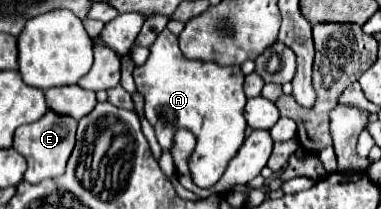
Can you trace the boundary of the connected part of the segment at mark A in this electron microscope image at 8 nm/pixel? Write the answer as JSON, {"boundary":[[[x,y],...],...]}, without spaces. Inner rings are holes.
{"boundary":[[[167,28],[149,50],[151,54],[145,64],[133,70],[137,92],[145,100],[145,118],[157,130],[161,148],[169,152],[177,128],[187,128],[195,134],[197,146],[189,159],[191,180],[199,188],[211,188],[219,182],[245,138],[247,122],[243,108],[247,98],[243,94],[243,72],[239,66],[219,66],[215,62],[185,58],[179,50],[177,36]]]}

